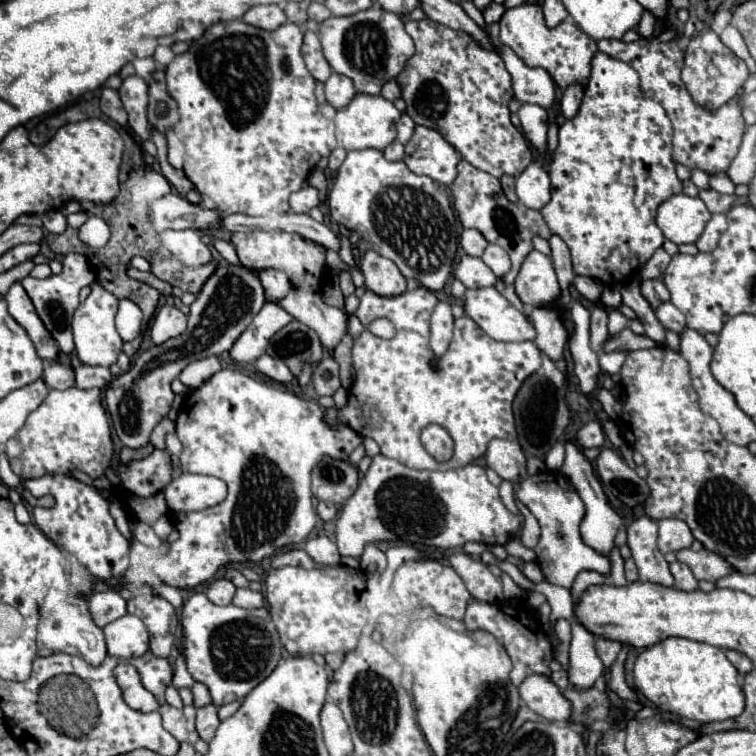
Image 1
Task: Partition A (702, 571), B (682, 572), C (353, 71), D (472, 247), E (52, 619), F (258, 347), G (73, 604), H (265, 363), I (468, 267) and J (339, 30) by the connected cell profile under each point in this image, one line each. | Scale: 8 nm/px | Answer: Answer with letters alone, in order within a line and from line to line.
A
B
C J
D
E G
F
H
I

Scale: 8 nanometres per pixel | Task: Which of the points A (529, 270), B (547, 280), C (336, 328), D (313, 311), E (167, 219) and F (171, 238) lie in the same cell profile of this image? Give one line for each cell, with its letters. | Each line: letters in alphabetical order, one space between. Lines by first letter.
A B
C D
E
F

